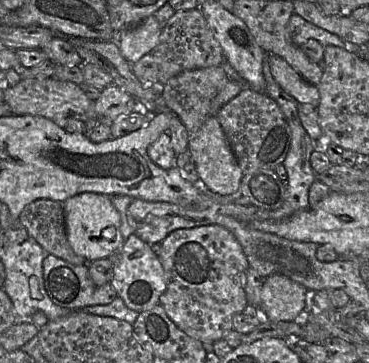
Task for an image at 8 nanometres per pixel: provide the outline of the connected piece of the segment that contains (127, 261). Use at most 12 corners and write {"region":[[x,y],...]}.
{"region":[[125,239],[110,284],[143,312],[159,304],[167,278],[155,248]]}

